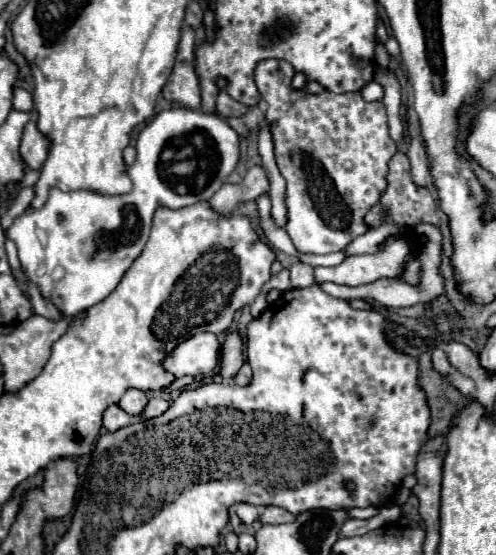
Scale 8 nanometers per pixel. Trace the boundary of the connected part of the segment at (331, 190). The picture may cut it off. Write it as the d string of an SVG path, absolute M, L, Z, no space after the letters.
M261 60L255 66L255 84L267 100L267 124L273 132L275 160L281 176L287 180L287 234L295 248L303 254L323 255L343 250L357 236L365 234L365 214L379 204L387 188L387 162L397 152L397 144L389 136L387 112L383 102L365 102L359 92L309 94L307 90L293 90L291 78L295 70L285 60Z

